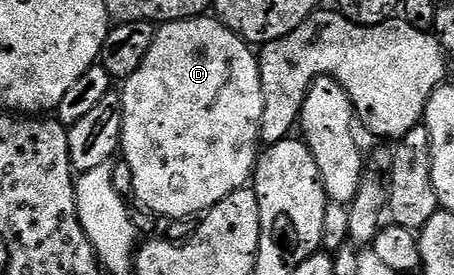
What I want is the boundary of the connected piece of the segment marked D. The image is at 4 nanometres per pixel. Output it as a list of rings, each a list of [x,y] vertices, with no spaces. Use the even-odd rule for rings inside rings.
[[[215,16],[190,18],[180,22],[162,23],[155,31],[153,48],[149,48],[149,56],[141,60],[141,68],[133,72],[121,87],[123,95],[123,141],[121,143],[121,158],[127,161],[127,170],[131,173],[131,190],[135,198],[147,210],[160,214],[167,220],[187,220],[190,214],[202,215],[217,205],[225,196],[244,189],[252,181],[255,173],[255,163],[261,153],[261,124],[263,123],[263,109],[265,96],[261,88],[261,72],[256,51],[244,42],[238,34],[232,32],[224,22]]]

